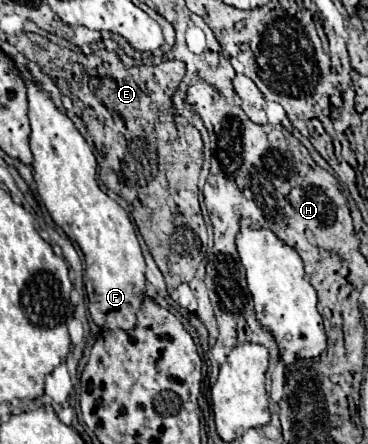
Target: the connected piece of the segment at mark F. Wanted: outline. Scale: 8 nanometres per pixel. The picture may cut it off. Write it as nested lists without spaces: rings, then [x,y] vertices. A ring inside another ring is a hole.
[[[20,70],[20,76],[26,80],[28,86],[28,102],[30,102],[30,124],[32,124],[32,136],[30,136],[30,148],[34,154],[34,180],[36,190],[44,206],[48,208],[52,220],[68,234],[70,240],[78,242],[78,246],[84,252],[84,286],[88,292],[88,310],[92,320],[104,328],[104,330],[132,330],[136,326],[136,312],[142,308],[142,302],[146,300],[146,262],[140,252],[140,244],[134,232],[134,226],[126,214],[124,208],[120,208],[112,198],[108,198],[106,192],[98,188],[96,182],[96,158],[86,144],[84,136],[76,130],[74,122],[60,114],[60,110],[54,106],[50,96],[40,88],[38,82],[32,80],[30,72]]]

